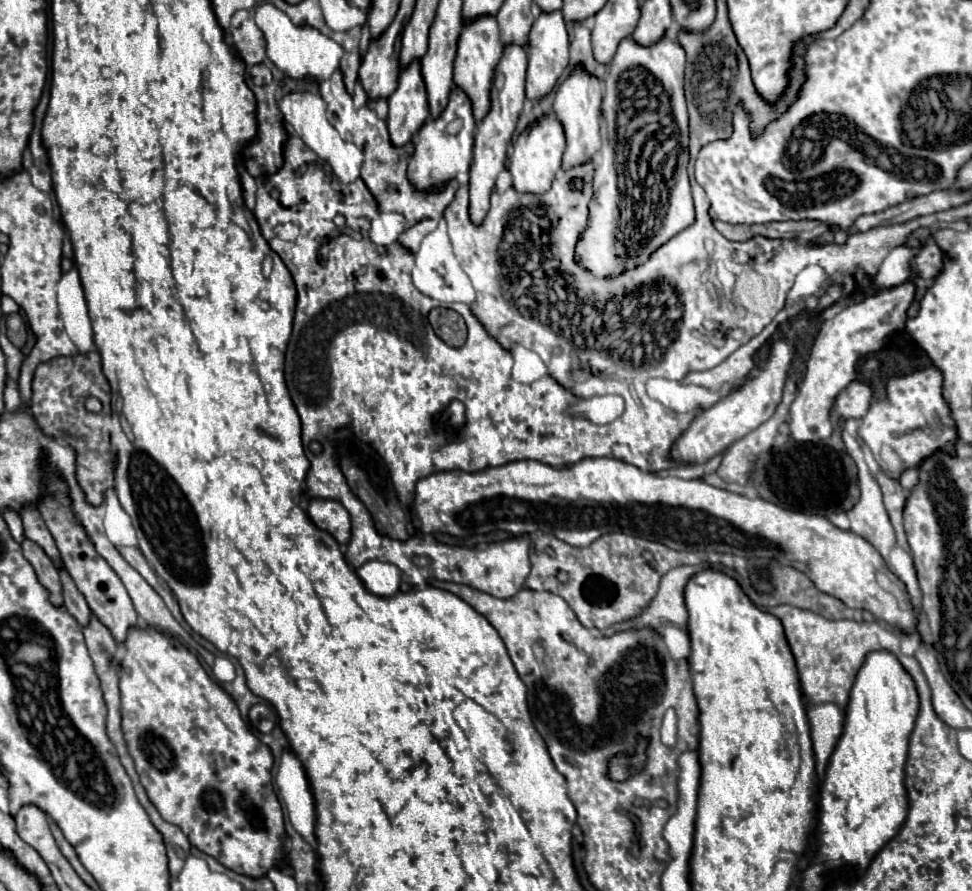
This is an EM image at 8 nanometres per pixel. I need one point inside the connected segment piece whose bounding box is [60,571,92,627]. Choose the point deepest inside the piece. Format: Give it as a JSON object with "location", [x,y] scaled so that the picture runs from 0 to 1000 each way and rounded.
{"location":[75,675]}

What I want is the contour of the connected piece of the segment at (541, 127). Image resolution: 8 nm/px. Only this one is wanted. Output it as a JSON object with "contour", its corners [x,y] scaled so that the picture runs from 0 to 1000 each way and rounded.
{"contour":[[[558,129],[551,138],[547,138],[541,147],[537,147],[529,160],[529,172],[525,176],[525,194],[527,208],[535,217],[560,217],[566,212],[572,192],[578,183],[578,172],[582,165],[582,154],[578,138],[566,129]]]}

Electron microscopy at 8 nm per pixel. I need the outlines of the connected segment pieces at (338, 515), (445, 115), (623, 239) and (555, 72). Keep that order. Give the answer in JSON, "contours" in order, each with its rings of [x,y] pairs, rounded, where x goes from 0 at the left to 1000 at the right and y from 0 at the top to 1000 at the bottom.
{"contours":[[[[323,560],[317,569],[317,580],[325,591],[337,596],[348,609],[358,609],[360,605],[360,578],[354,567],[342,560]]],[[[467,95],[463,102],[463,113],[459,122],[453,127],[453,131],[440,134],[430,147],[428,167],[420,183],[420,199],[426,205],[426,210],[428,212],[455,210],[461,201],[467,201],[473,194],[479,194],[486,183],[488,145],[490,145],[490,134],[486,129],[484,109],[473,98]]],[[[683,39],[669,53],[642,42],[621,89],[619,127],[626,143],[626,158],[611,178],[611,221],[605,230],[607,246],[593,284],[611,309],[636,309],[642,302],[663,295],[673,279],[706,257],[714,248],[714,230],[708,205],[708,127],[704,111],[704,55]]],[[[576,12],[556,15],[556,19],[549,24],[545,37],[543,37],[543,82],[541,82],[541,107],[553,113],[562,104],[568,102],[570,93],[578,84],[580,75],[584,73],[584,35],[582,24]]]]}

